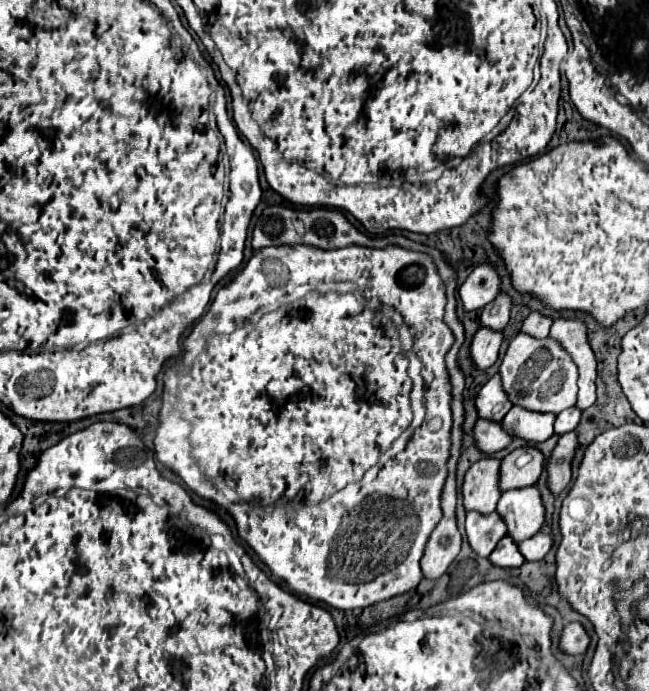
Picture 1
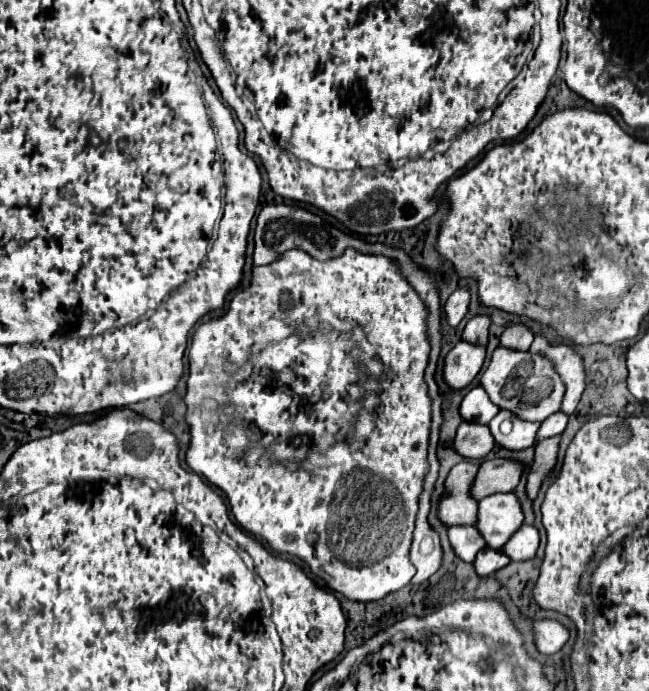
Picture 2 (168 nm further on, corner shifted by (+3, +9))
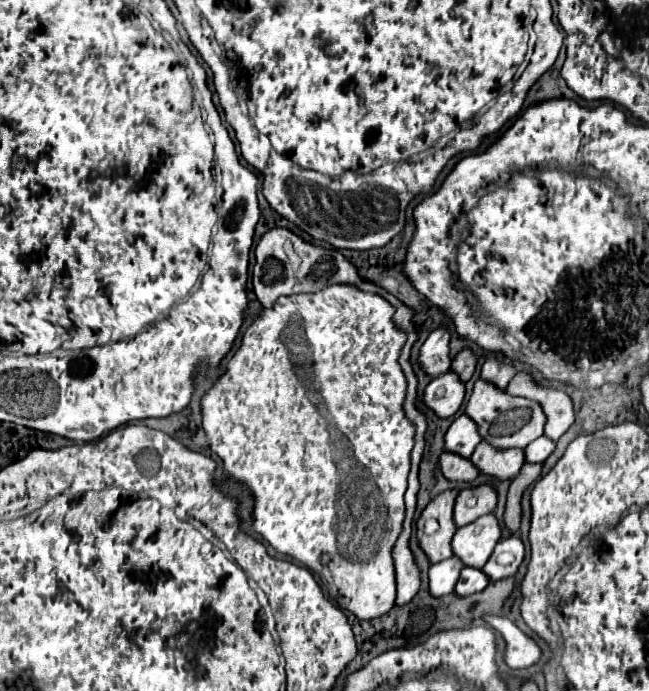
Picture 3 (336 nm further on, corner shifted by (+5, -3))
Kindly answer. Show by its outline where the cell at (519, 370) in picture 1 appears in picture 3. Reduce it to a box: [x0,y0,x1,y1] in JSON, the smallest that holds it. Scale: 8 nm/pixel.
[466,380,546,448]

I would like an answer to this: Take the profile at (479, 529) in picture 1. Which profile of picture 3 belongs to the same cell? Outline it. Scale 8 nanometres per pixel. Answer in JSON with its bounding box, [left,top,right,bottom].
[430,556,464,596]

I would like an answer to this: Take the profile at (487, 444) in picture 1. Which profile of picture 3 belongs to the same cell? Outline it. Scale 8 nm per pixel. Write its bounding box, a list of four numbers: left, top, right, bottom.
[440,452,478,482]

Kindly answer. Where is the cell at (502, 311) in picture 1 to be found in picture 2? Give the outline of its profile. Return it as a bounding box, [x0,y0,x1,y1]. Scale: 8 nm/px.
[462,316,490,346]

